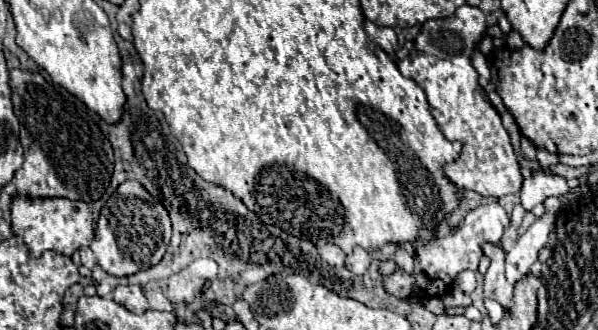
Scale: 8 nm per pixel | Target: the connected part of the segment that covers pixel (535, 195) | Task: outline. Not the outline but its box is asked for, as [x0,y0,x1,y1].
[520,173,569,211]

